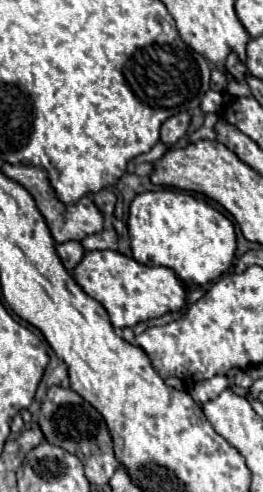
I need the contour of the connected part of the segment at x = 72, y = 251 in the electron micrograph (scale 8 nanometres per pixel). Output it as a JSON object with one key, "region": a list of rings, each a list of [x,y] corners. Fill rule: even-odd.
{"region":[[[67,241],[67,243],[59,243],[59,245],[57,245],[57,253],[59,253],[65,269],[67,269],[67,271],[73,271],[73,267],[75,267],[77,263],[81,263],[81,259],[83,259],[83,255],[85,255],[85,249],[83,249],[81,243],[77,243],[77,241]]]}

